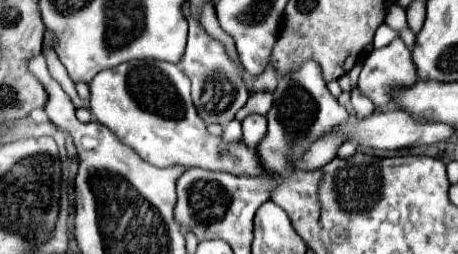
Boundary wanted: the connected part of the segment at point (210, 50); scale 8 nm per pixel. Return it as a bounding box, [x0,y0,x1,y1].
[182,18,250,124]

